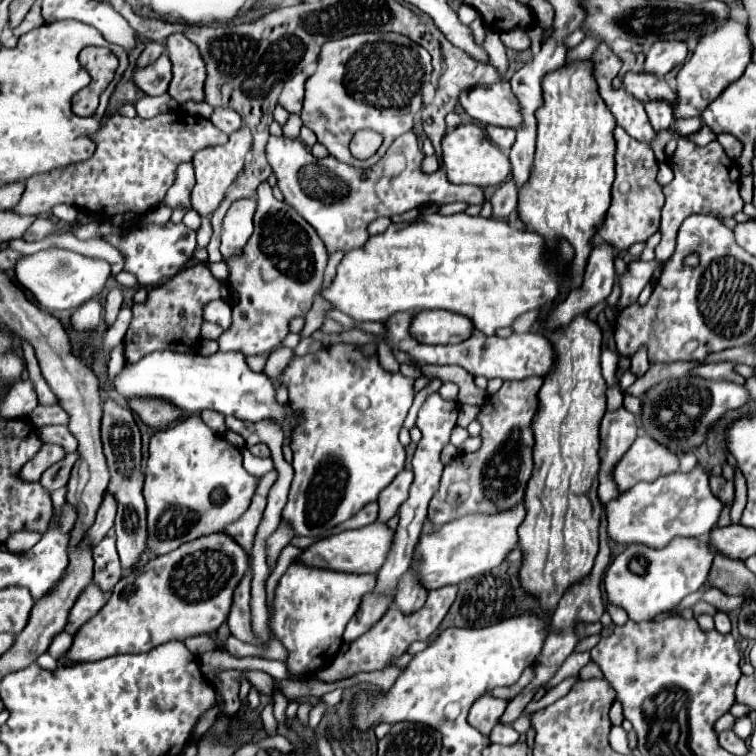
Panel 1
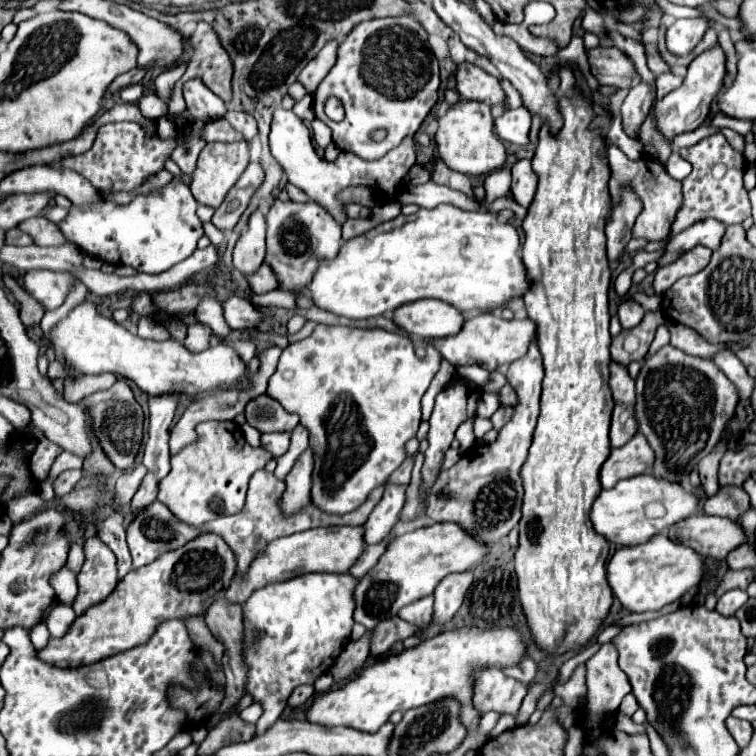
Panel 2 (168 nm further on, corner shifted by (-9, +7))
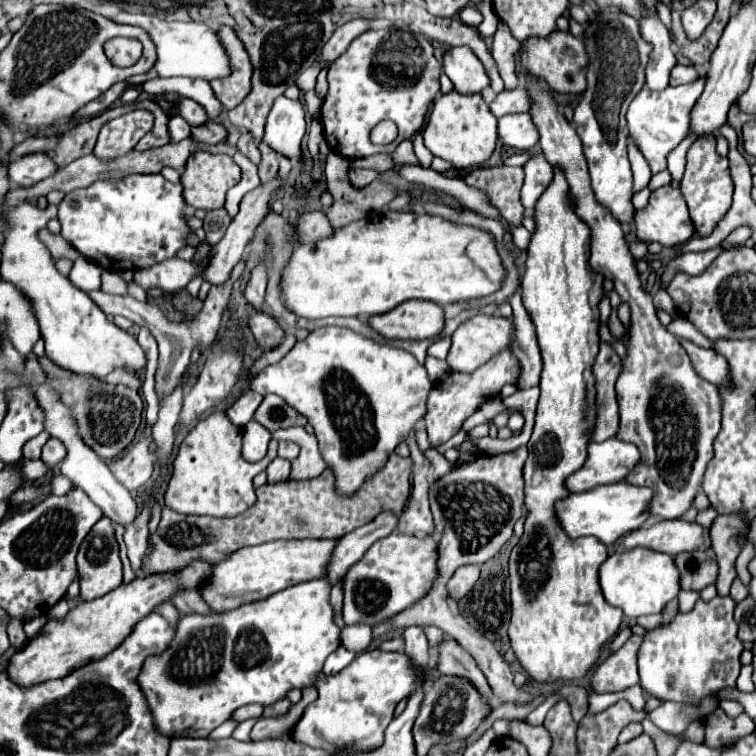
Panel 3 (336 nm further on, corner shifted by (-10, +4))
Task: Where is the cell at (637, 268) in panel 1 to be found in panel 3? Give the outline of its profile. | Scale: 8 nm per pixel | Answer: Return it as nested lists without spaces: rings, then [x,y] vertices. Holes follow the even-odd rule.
[[[739,227],[739,229],[735,229],[731,235],[727,235],[725,241],[721,241],[721,247],[723,247],[723,249],[729,249],[731,245],[741,245],[741,243],[745,243],[749,237],[751,237],[751,229],[749,229],[749,227]]]

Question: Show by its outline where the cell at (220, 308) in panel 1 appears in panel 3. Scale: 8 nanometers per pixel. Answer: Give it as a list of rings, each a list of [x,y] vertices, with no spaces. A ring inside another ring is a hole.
[[[265,311],[253,313],[253,315],[249,317],[249,323],[247,323],[247,325],[249,325],[249,329],[253,331],[255,339],[259,341],[259,345],[265,347],[265,349],[275,347],[275,345],[283,339],[283,329],[281,329],[279,323],[277,323],[271,315],[267,315]]]

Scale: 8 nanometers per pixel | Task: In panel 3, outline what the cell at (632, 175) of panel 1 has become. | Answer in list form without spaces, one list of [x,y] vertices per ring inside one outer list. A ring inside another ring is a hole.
[[[671,185],[655,189],[649,197],[647,207],[635,211],[635,227],[637,227],[637,239],[639,241],[645,241],[645,243],[657,241],[663,247],[679,247],[685,241],[689,241],[693,235],[693,221],[689,217],[687,203],[685,203],[681,191],[671,187]]]

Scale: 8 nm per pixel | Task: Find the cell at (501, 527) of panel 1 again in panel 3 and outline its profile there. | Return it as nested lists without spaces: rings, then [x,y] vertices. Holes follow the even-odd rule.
[[[391,533],[379,539],[345,575],[343,621],[347,625],[377,625],[411,607],[431,591],[437,579],[437,563],[437,539],[433,535],[419,539],[415,535]]]

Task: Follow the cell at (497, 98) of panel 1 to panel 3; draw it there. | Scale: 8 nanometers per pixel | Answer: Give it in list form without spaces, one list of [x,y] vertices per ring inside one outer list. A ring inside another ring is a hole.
[[[453,47],[445,53],[445,75],[461,95],[475,95],[489,87],[489,77],[483,63],[467,47]]]

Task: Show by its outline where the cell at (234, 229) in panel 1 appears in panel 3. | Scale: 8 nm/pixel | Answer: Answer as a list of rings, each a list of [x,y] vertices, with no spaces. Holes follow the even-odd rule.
[[[259,263],[257,267],[253,267],[249,281],[247,281],[247,287],[245,287],[245,297],[257,311],[263,305],[265,287],[267,287],[267,267],[263,263]]]

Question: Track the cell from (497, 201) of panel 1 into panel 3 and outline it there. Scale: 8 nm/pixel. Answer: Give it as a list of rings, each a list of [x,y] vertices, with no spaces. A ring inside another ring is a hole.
[[[533,155],[525,165],[525,183],[521,187],[521,203],[525,209],[533,209],[535,201],[541,197],[541,193],[547,189],[547,185],[553,179],[551,165],[543,155]]]

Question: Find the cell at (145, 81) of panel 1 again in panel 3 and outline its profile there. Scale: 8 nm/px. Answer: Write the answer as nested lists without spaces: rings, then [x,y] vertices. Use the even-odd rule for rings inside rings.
[[[177,97],[175,99],[175,105],[179,109],[179,115],[189,123],[189,125],[203,125],[207,121],[207,115],[205,115],[205,109],[195,103],[195,101],[189,101],[187,97]]]

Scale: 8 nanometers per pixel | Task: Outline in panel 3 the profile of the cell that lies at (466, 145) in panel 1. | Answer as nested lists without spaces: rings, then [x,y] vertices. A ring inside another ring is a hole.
[[[455,91],[447,93],[447,95],[439,95],[433,103],[433,111],[431,117],[423,129],[423,139],[425,139],[425,147],[435,155],[441,157],[445,161],[449,161],[455,169],[471,169],[471,167],[479,167],[483,165],[491,153],[495,151],[497,145],[497,117],[489,111],[489,107],[485,105],[481,95],[459,95]]]

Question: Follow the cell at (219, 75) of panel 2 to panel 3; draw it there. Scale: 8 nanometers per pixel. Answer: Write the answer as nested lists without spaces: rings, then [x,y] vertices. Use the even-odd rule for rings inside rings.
[[[219,27],[217,35],[231,59],[231,75],[227,79],[213,79],[211,87],[221,105],[229,111],[237,107],[251,91],[251,61],[231,27]]]

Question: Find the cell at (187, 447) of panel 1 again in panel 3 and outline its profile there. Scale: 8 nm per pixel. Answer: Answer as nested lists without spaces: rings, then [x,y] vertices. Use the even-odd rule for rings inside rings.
[[[215,411],[203,421],[199,421],[189,435],[183,439],[177,457],[173,461],[173,473],[167,483],[165,491],[165,507],[177,511],[177,513],[187,513],[187,515],[209,515],[209,517],[233,517],[243,511],[247,511],[255,503],[255,489],[253,489],[253,477],[261,471],[267,469],[267,465],[277,457],[277,441],[271,439],[269,443],[269,453],[255,463],[249,463],[241,455],[241,429],[235,427],[223,411]]]

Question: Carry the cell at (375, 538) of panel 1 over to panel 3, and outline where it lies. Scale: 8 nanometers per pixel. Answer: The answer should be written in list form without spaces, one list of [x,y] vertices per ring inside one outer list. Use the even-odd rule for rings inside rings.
[[[279,539],[255,547],[243,547],[227,561],[213,567],[211,579],[203,589],[199,589],[199,593],[203,599],[207,599],[211,609],[231,611],[245,603],[265,599],[291,585],[321,579],[327,575],[327,563],[331,563],[331,551],[335,549],[335,543],[337,539]]]

